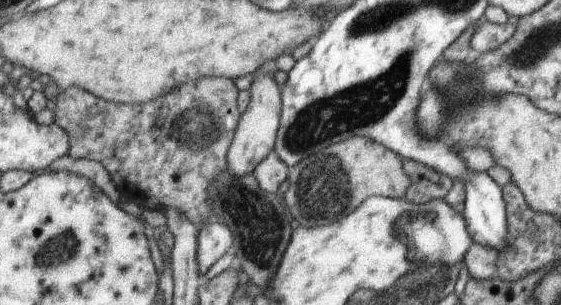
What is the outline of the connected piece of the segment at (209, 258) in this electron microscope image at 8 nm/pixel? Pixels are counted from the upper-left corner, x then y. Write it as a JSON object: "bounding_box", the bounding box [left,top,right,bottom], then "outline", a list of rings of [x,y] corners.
{"bounding_box":[196,220,233,277],"outline":[[[208,220],[196,236],[198,248],[199,275],[202,277],[211,265],[231,249],[233,235],[231,231],[216,220]]]}

